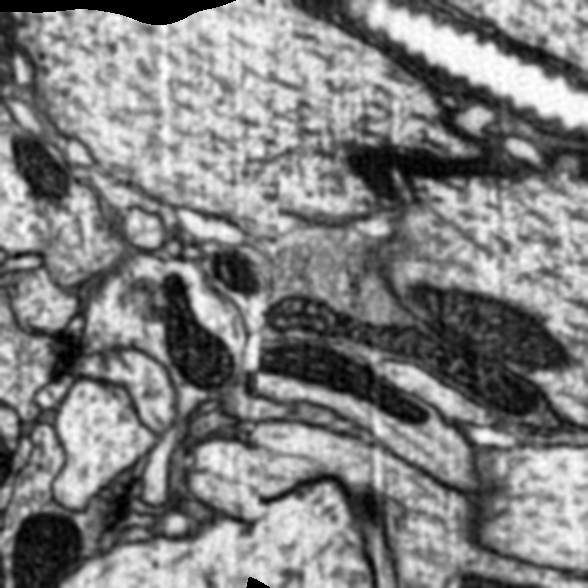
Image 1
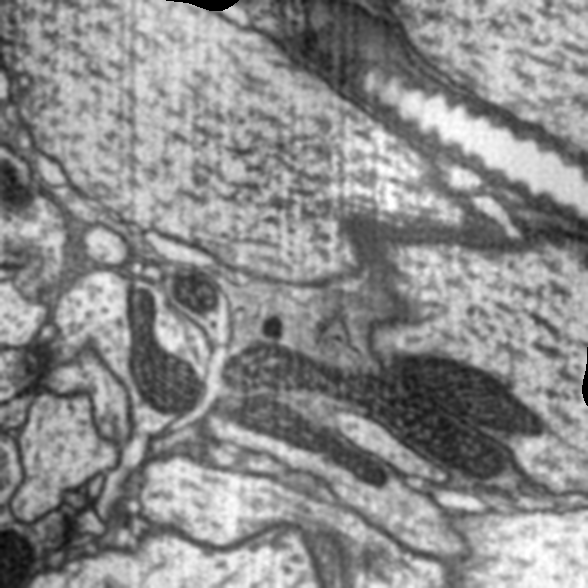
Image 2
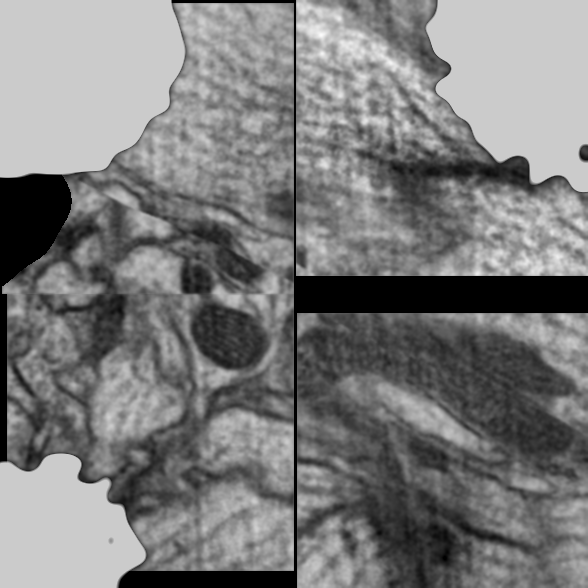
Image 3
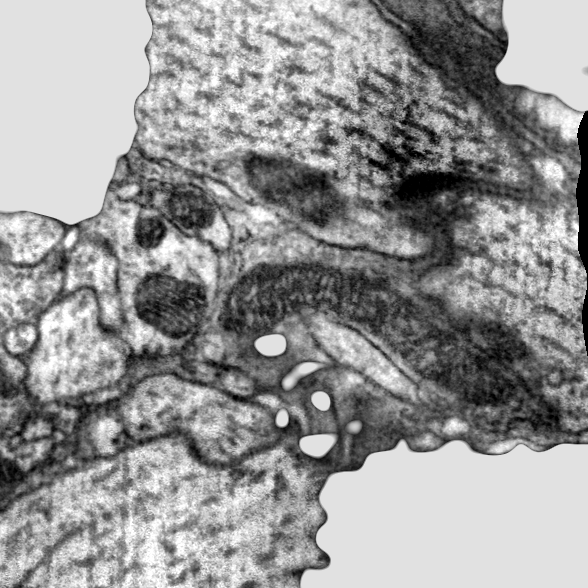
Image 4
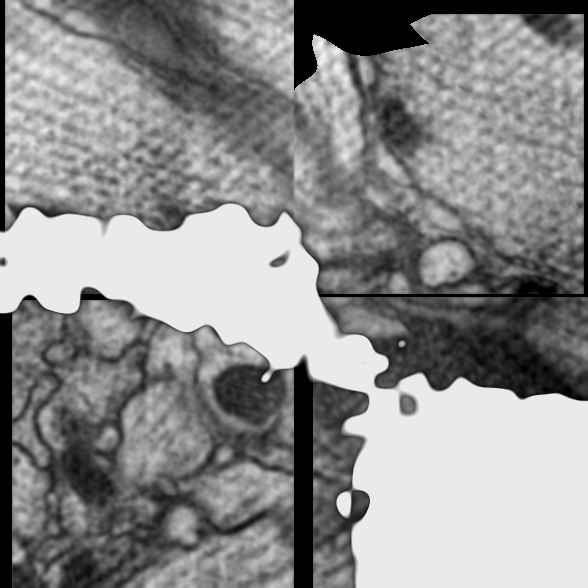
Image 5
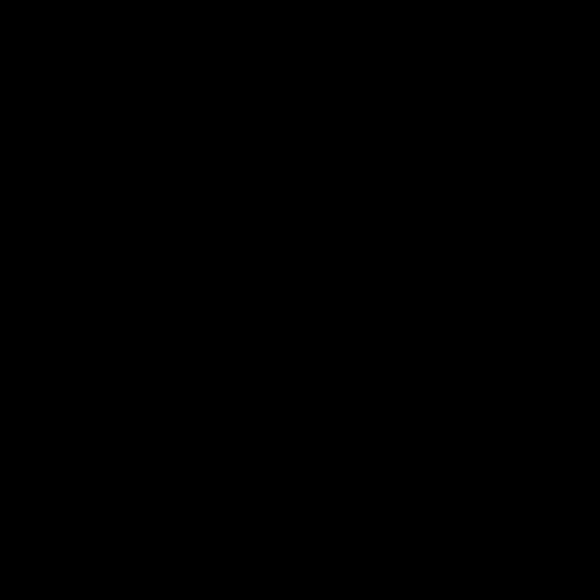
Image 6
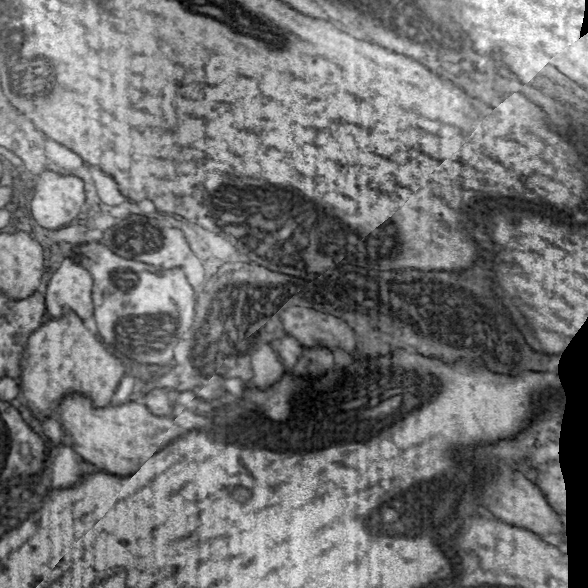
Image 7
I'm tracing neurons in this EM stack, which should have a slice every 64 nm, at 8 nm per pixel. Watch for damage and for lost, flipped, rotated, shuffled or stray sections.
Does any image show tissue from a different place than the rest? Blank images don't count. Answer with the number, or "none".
none

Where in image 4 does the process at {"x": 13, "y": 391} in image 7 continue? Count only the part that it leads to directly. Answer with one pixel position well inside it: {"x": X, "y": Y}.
{"x": 20, "y": 343}

